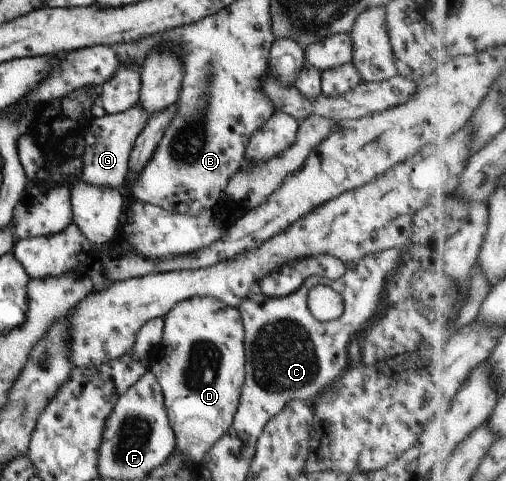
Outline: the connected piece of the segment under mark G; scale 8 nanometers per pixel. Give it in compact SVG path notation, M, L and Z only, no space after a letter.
M139 103L117 115L104 115L102 119L92 118L83 135L82 173L74 180L100 188L124 190L129 175L128 161L137 136L146 126L148 116Z

